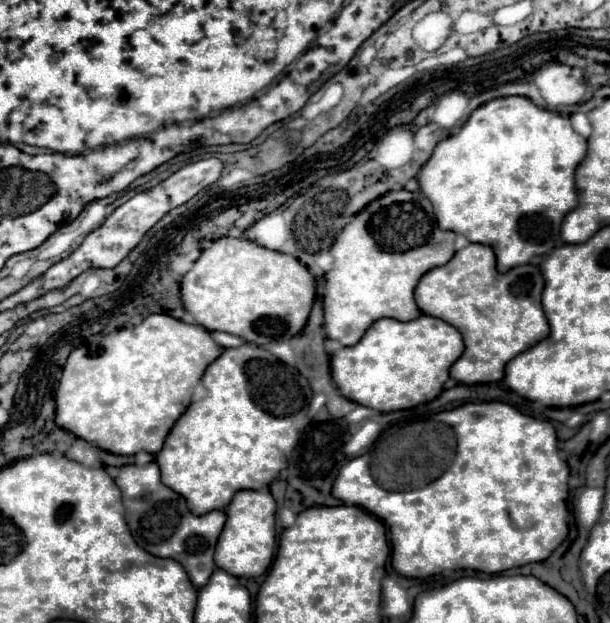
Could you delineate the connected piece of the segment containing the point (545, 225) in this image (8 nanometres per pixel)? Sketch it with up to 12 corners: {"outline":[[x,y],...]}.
{"outline":[[494,98],[418,184],[498,272],[560,242],[586,138]]}

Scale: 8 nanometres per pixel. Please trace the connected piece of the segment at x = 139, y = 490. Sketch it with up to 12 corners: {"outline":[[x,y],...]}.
{"outline":[[156,462],[122,466],[136,544],[202,588],[224,512],[194,516]]}

